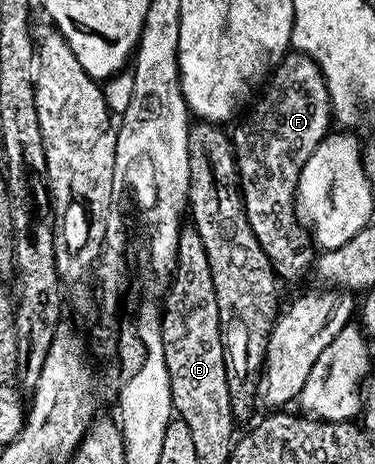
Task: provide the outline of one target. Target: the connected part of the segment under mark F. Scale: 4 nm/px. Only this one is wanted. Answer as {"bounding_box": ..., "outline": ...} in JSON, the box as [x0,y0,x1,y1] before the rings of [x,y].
{"bounding_box":[230,51,334,281],"outline":[[[295,51],[285,55],[279,65],[272,70],[259,97],[251,106],[252,114],[230,133],[232,150],[236,152],[236,174],[240,177],[240,194],[246,207],[246,219],[250,219],[250,227],[258,243],[262,243],[262,251],[266,251],[266,255],[271,259],[277,278],[284,280],[285,277],[288,281],[296,281],[314,265],[313,242],[305,226],[294,219],[294,198],[299,183],[299,173],[310,159],[311,153],[330,133],[328,124],[333,124],[334,121],[332,103],[328,99],[324,74],[316,68],[315,61]]]}

